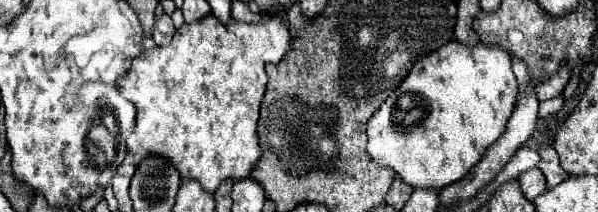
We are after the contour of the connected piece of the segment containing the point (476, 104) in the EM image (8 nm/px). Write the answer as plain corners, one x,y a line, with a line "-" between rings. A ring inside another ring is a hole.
452,40
416,62
400,88
380,106
368,122
368,154
376,164
392,168
406,184
414,188
444,188
462,180
468,170
482,158
484,150
492,146
506,130
518,96
518,82
510,68
510,56
498,46
478,44
466,46

